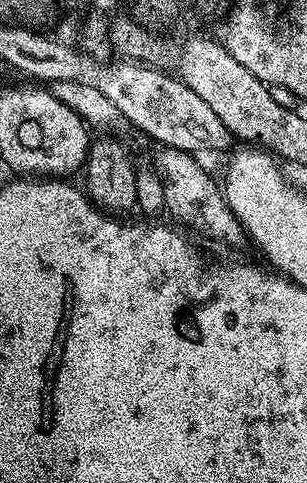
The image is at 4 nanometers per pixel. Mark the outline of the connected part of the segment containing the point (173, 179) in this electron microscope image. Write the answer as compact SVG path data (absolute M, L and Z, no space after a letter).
M161 147L156 156L154 171L164 184L165 209L167 215L181 220L188 228L209 236L212 240L221 240L224 244L236 244L245 239L246 232L241 227L235 213L226 202L221 185L199 164L197 157L190 152Z

